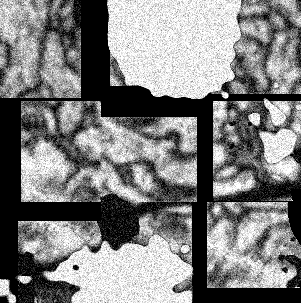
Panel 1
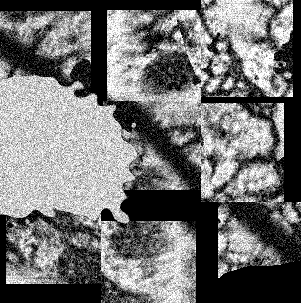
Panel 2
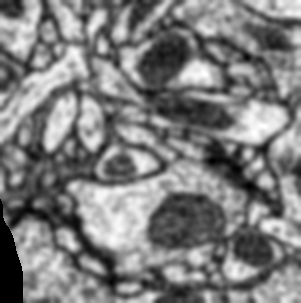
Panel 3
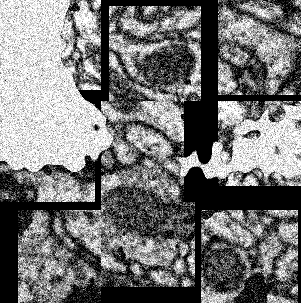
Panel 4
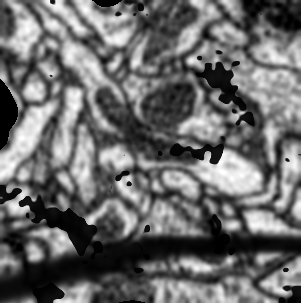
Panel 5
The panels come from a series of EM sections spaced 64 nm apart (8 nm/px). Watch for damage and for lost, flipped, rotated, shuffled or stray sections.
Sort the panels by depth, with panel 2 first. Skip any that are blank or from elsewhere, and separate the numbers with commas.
2, 1, 4, 5, 3

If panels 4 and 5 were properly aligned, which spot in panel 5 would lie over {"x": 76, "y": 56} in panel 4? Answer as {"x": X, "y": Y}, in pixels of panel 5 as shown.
{"x": 89, "y": 112}

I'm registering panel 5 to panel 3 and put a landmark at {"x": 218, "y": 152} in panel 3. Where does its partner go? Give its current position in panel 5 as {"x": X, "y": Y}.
{"x": 191, "y": 190}

